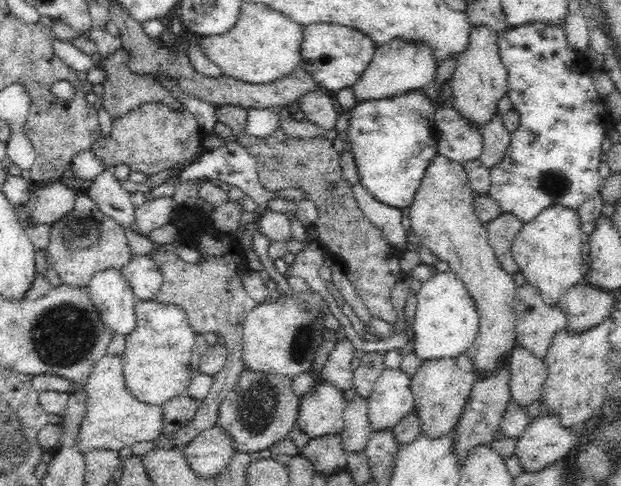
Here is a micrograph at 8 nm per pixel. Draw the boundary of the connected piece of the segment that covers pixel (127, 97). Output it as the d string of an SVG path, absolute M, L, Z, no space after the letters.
M122 47L112 52L111 55L102 57L99 61L100 68L104 69L108 75L104 82L104 94L102 98L103 109L108 112L111 120L119 119L124 116L129 110L142 103L151 103L154 101L164 101L172 107L184 107L180 104L164 87L152 77L150 73L140 74L128 67L130 60L130 51Z

